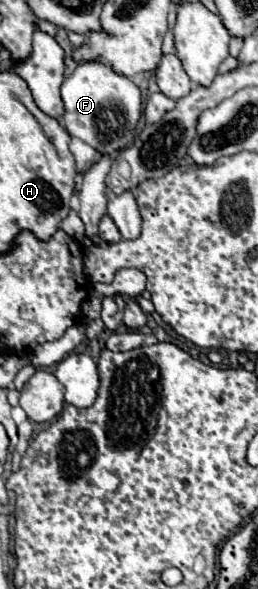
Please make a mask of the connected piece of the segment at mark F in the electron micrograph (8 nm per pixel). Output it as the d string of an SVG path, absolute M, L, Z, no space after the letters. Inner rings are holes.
M85 63L77 65L71 77L63 81L61 97L65 103L63 127L83 139L87 145L99 153L113 155L133 141L135 125L141 117L141 91L131 79L121 77L109 69L105 63ZM103 125L103 131L101 131Z

